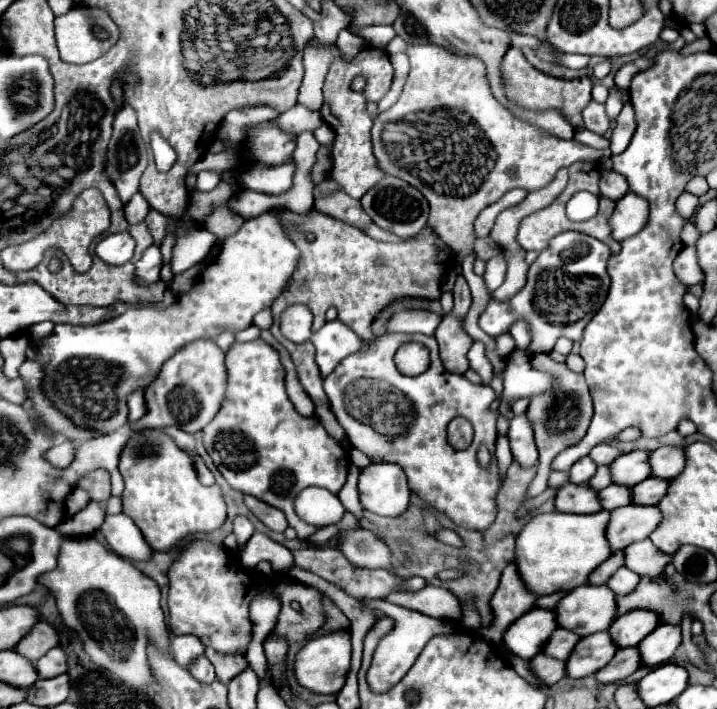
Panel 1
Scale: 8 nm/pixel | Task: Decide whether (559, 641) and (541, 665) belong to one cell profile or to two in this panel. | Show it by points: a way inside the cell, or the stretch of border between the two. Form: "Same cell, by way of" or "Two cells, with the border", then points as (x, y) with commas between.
Two cells, with the border (541, 653), (541, 655), (551, 656), (553, 659), (565, 661)

